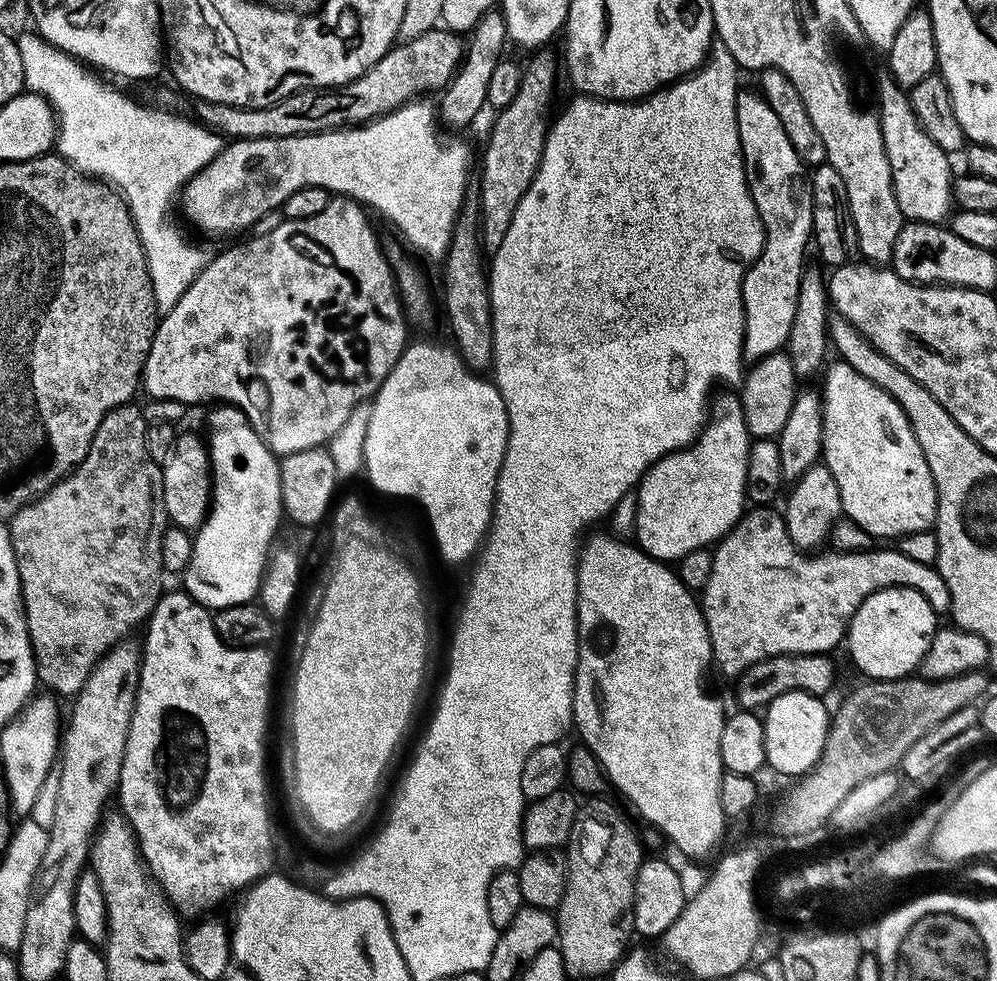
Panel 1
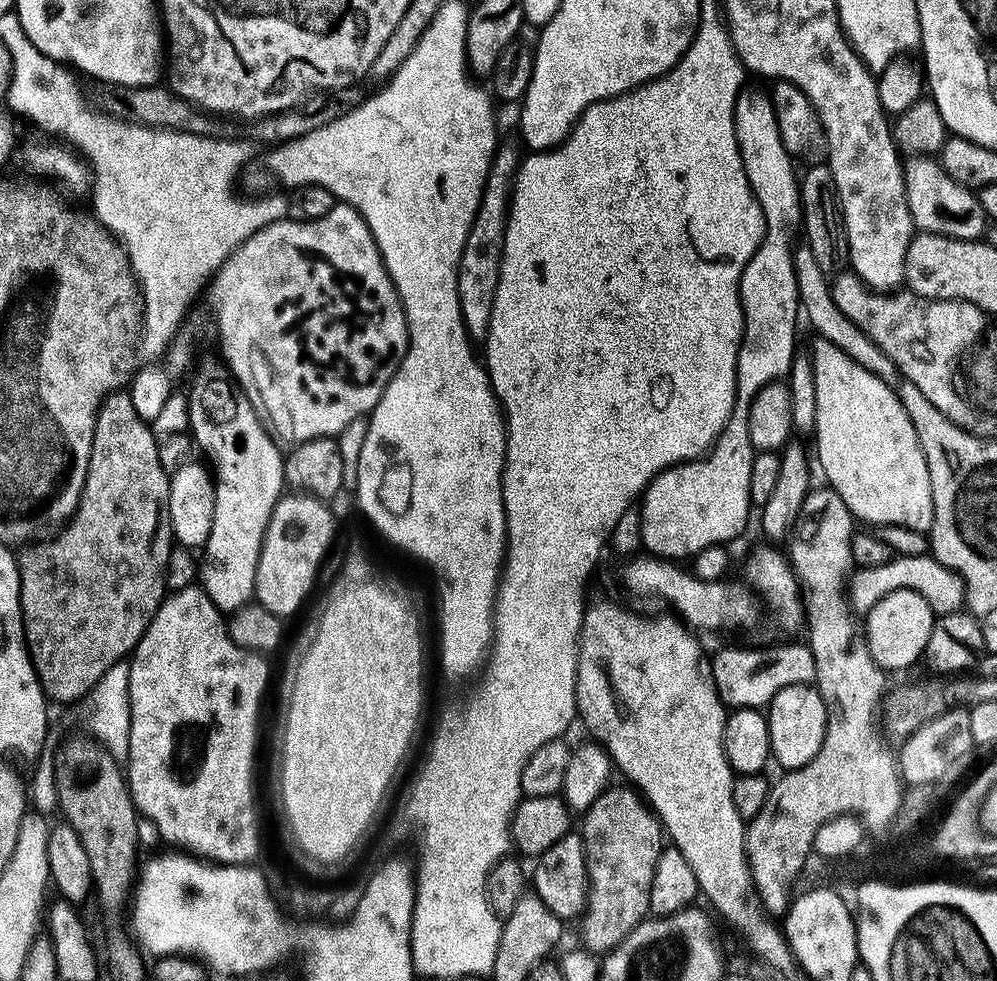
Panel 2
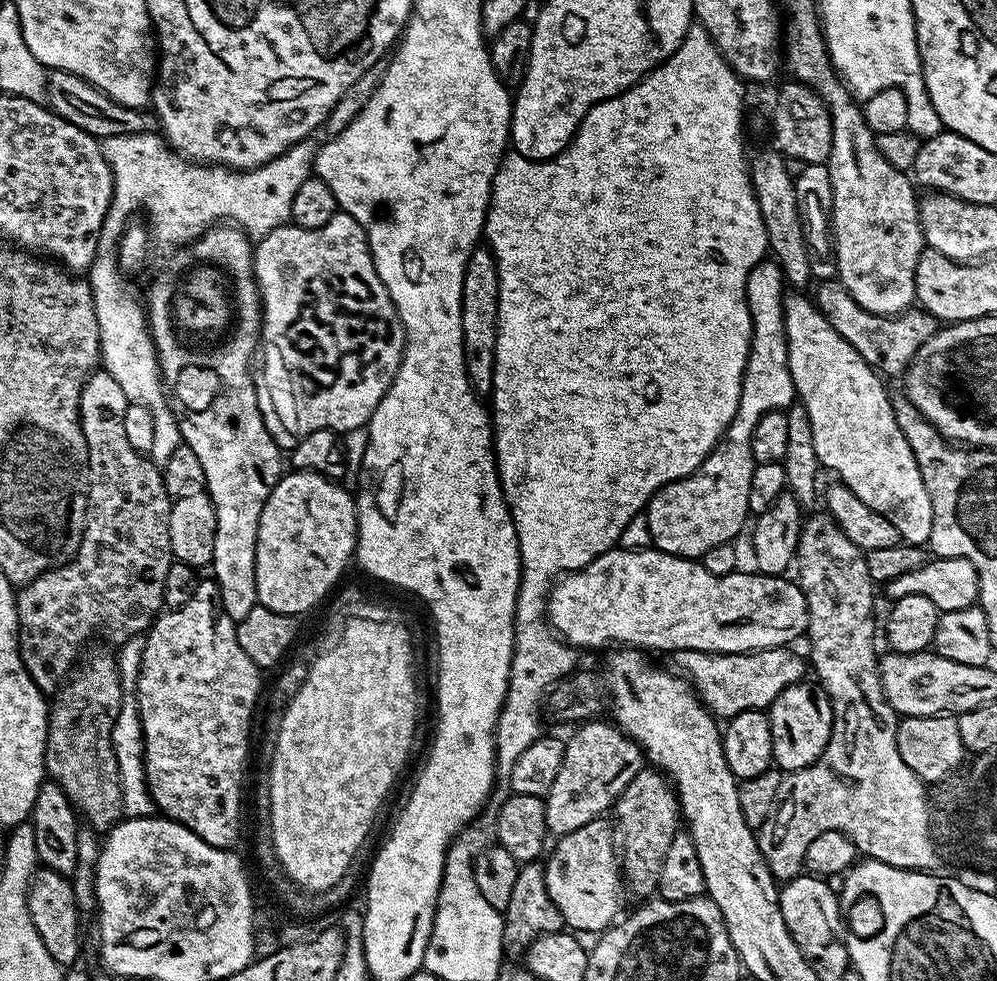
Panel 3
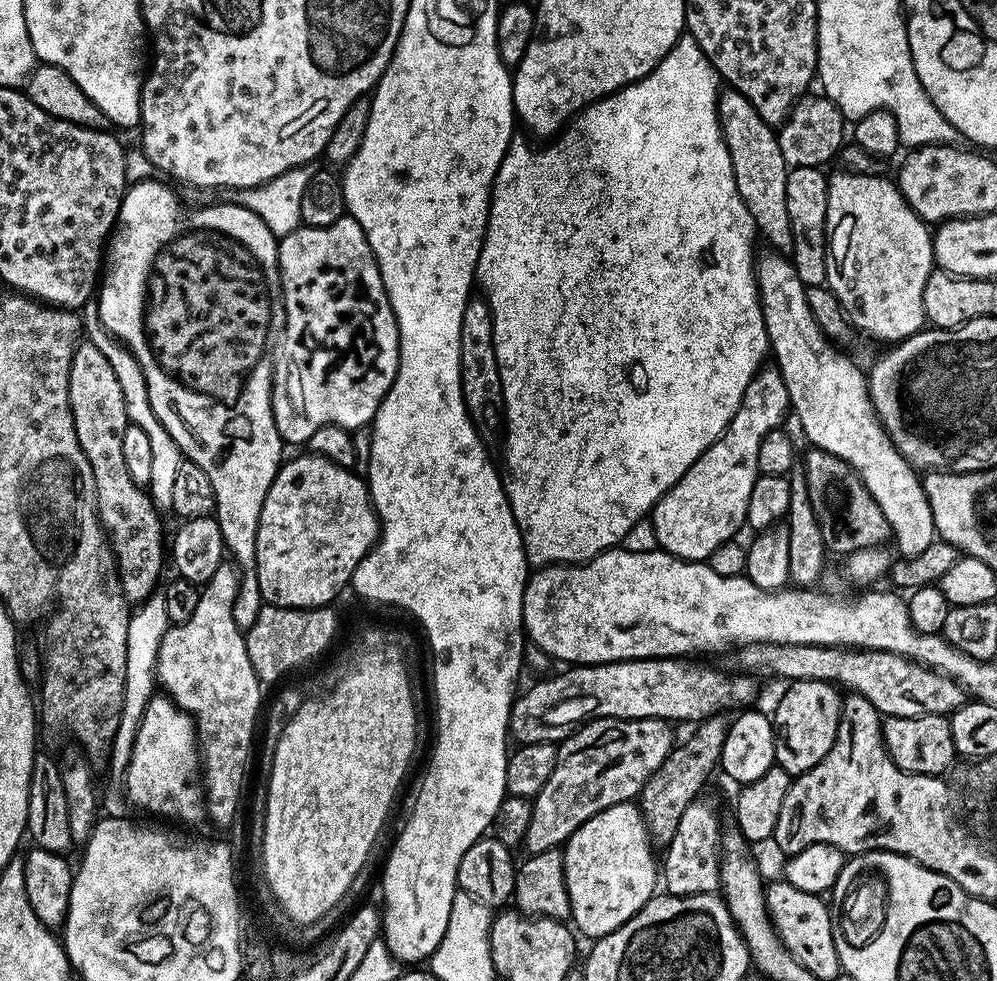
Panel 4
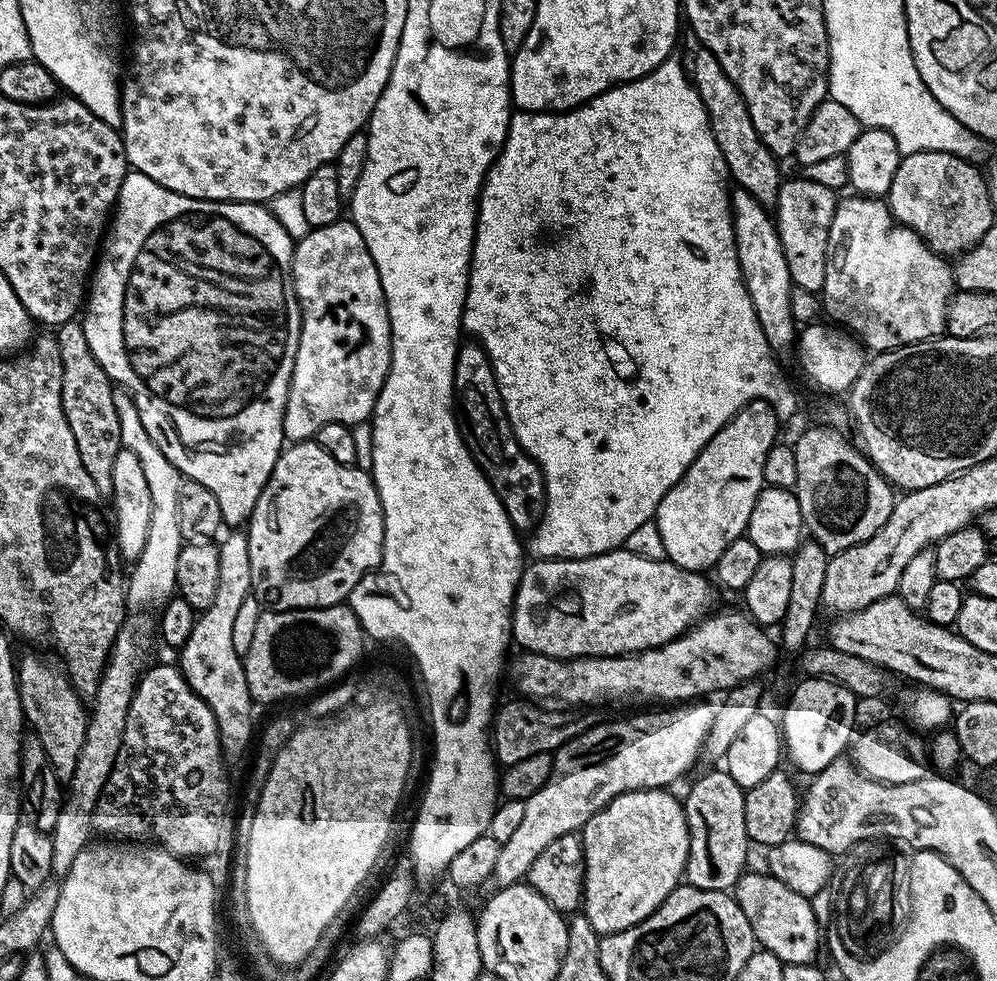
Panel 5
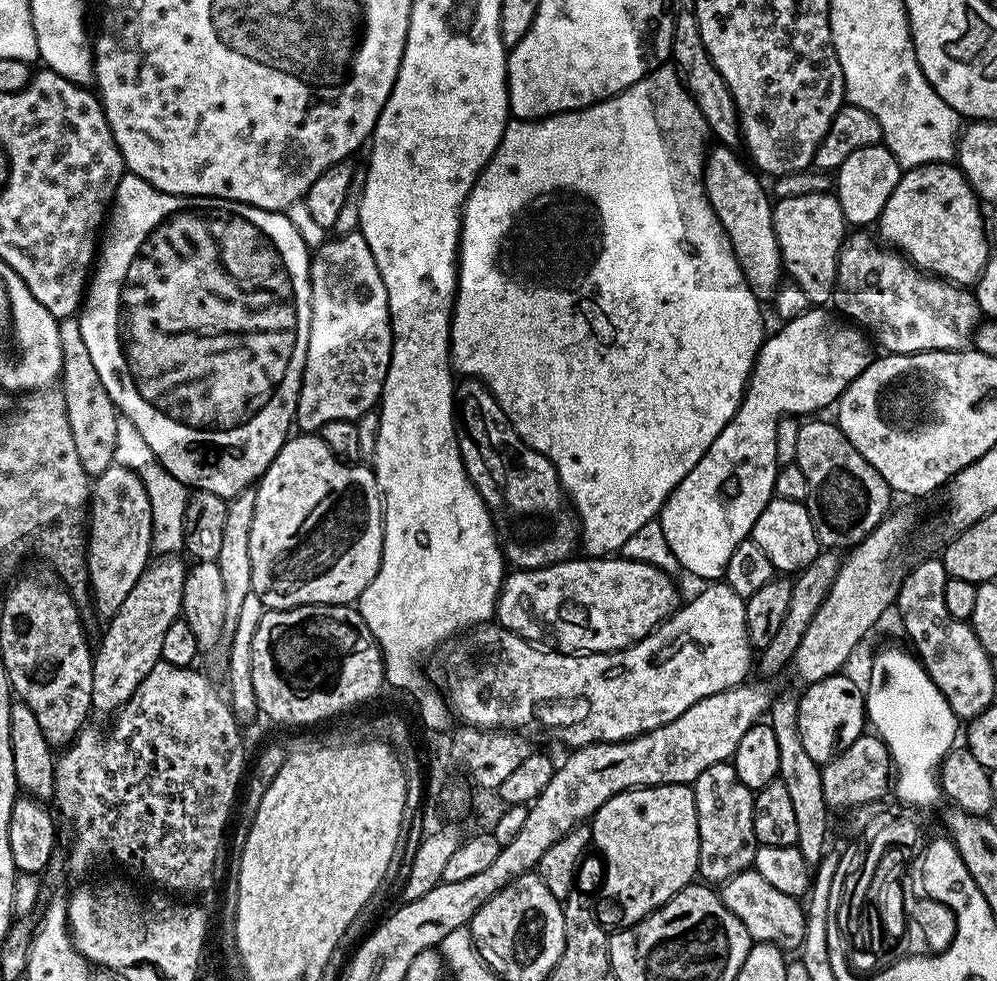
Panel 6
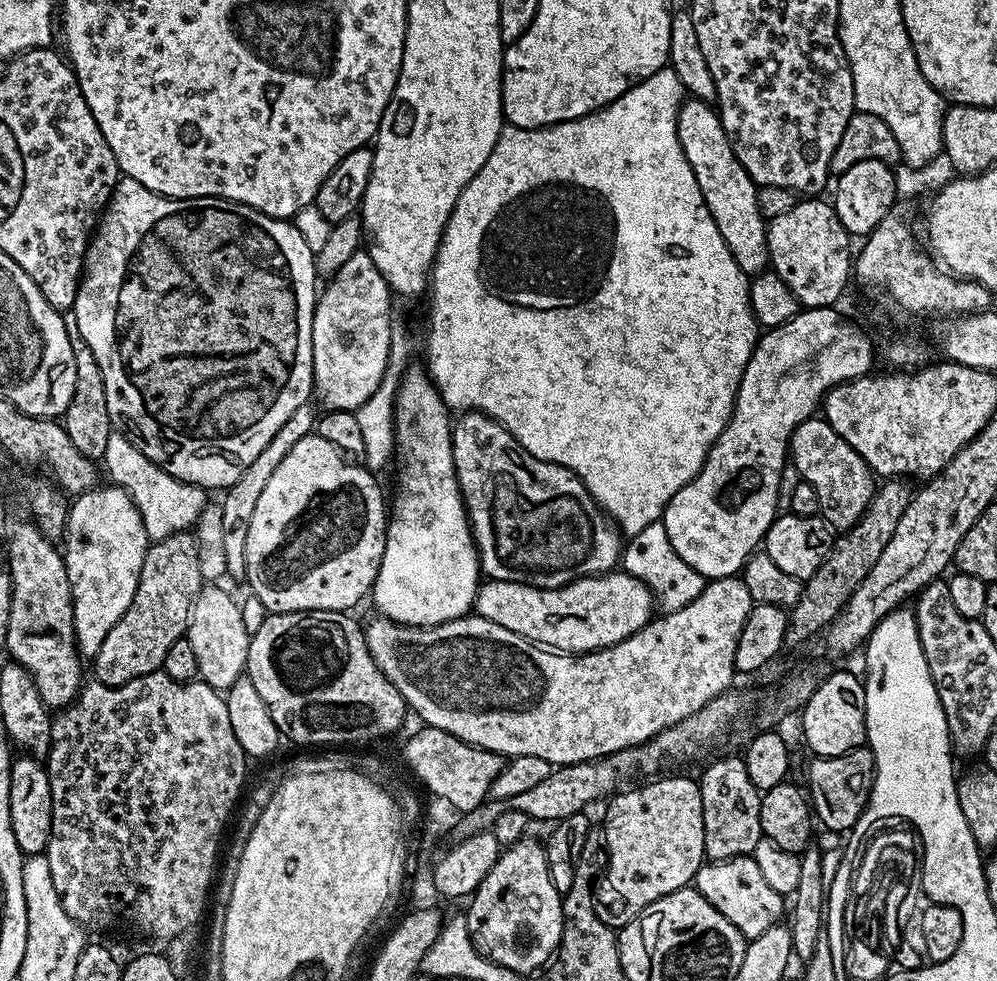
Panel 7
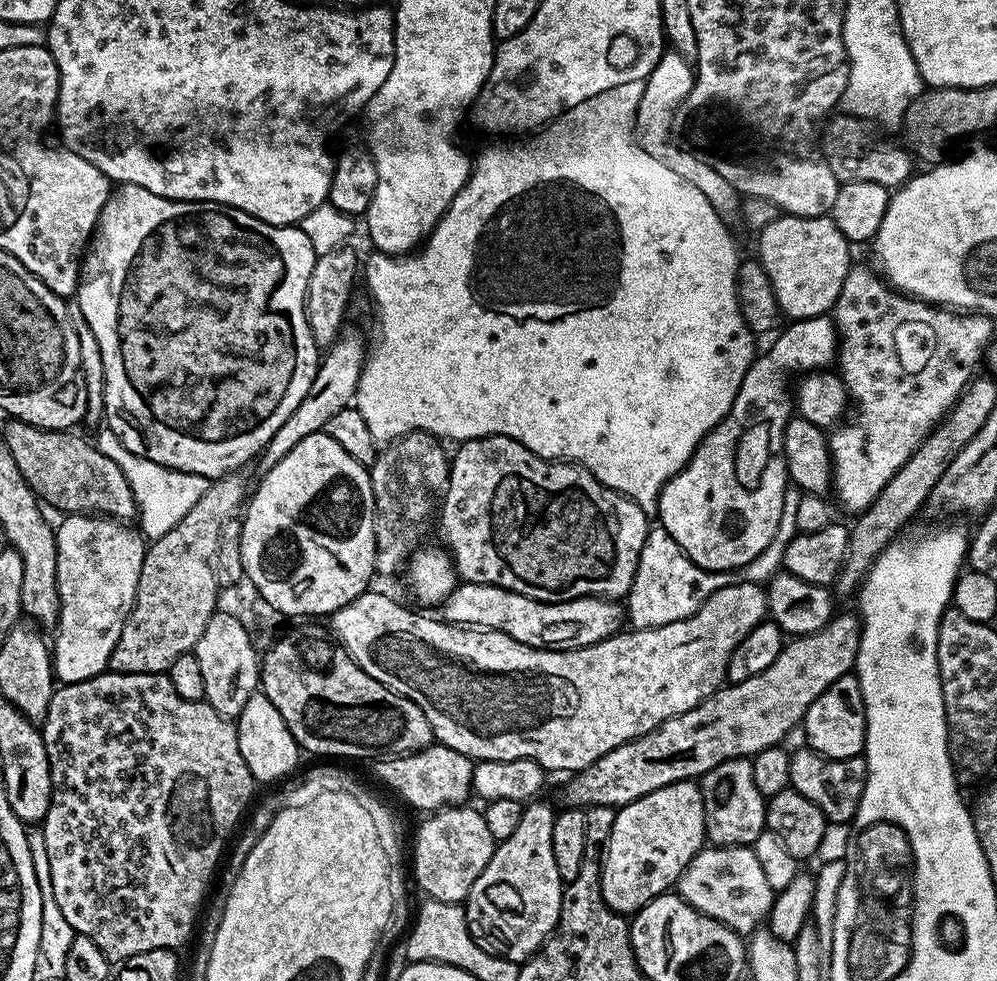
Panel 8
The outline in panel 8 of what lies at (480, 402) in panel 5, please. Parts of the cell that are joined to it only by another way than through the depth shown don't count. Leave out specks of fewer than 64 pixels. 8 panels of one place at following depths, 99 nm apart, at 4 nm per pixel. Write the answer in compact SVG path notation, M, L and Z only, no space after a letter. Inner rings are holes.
M505 436L466 440L457 448L456 456L454 452L450 460L444 509L439 509L438 520L440 516L443 543L461 581L514 590L514 594L547 604L583 596L603 596L614 601L627 597L650 529L649 513L643 512L629 496L604 487L581 464L543 460Z

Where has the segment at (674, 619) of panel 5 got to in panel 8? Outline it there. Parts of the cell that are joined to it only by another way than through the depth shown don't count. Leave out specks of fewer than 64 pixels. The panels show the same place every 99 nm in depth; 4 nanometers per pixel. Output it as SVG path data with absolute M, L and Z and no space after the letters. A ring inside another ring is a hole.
M457 583L444 599L442 611L447 623L498 630L531 648L549 650L585 648L607 636L615 636L622 628L621 605L614 600L605 600L603 596L583 596L577 600L547 604L489 584Z

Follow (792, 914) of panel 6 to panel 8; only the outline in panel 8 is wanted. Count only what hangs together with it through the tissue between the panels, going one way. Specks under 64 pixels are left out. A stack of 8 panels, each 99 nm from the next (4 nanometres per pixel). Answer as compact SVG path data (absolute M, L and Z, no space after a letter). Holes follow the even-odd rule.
M705 846L680 876L678 895L690 906L722 922L727 928L741 934L751 934L769 919L774 893L751 847Z

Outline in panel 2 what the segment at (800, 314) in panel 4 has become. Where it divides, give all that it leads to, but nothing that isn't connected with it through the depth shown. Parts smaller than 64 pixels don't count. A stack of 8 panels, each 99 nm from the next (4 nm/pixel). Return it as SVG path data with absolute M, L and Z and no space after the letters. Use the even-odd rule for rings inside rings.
M819 338L813 341L810 359L817 399L814 456L820 459L820 468L828 479L825 480L827 487L840 495L857 521L865 520L875 526L906 526L910 530L927 533L934 518L934 498L930 490L930 470L926 466L914 422L910 422L902 402L898 402L894 390L890 390L882 378L874 378L874 374L858 366L850 354L842 354L838 346Z

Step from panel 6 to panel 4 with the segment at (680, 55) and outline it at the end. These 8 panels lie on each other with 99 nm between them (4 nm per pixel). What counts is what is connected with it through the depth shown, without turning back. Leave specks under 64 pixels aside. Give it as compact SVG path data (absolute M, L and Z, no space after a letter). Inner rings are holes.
M725 87L716 101L716 109L734 170L734 182L746 210L750 210L752 221L756 223L757 233L763 239L765 236L775 251L791 253L794 230L786 206L786 178L790 169L776 141L777 129L764 121L762 114L750 106L737 88Z

